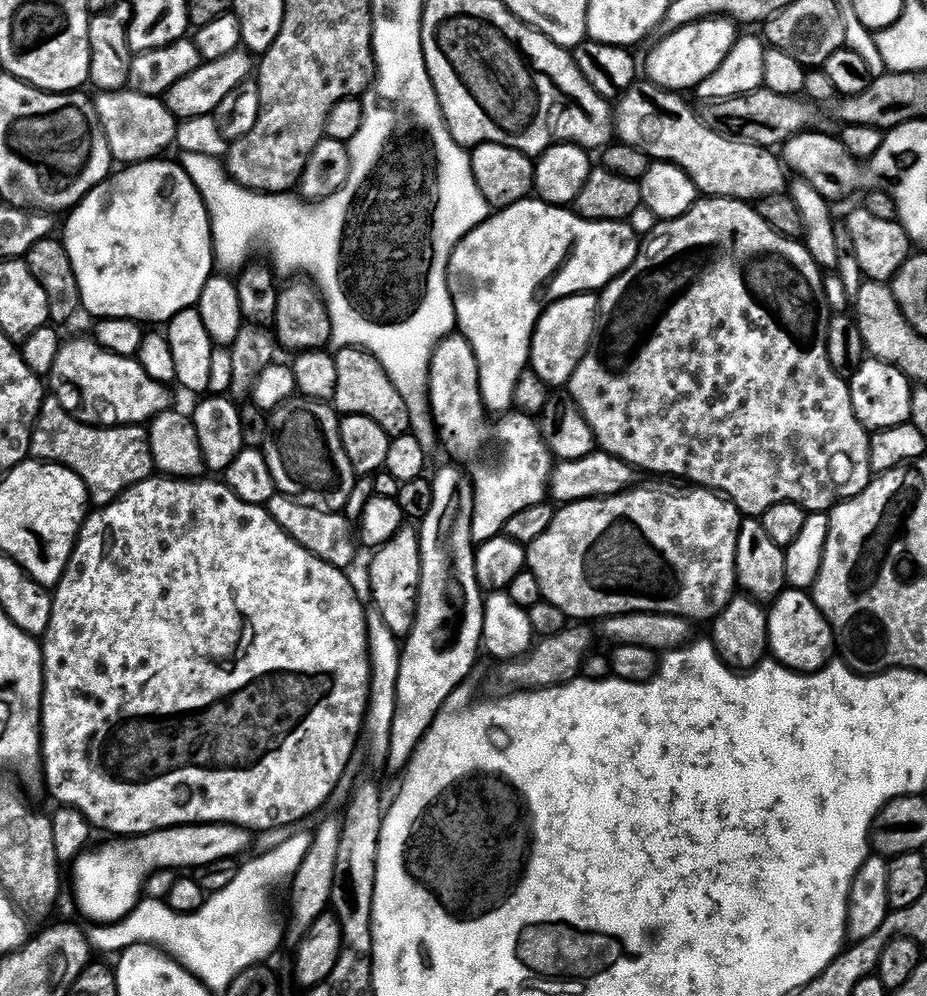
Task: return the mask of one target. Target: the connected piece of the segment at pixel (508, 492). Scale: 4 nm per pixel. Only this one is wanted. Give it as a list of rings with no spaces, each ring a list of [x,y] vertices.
[[[508,414],[501,420],[504,421],[496,428],[496,448],[500,453],[492,469],[480,480],[484,493],[477,498],[474,507],[476,538],[480,542],[501,535],[520,512],[544,502],[550,492],[554,457],[544,440],[541,425],[527,414]]]

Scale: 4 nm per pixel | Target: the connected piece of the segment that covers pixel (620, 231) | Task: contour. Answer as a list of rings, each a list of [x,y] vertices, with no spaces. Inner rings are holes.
[[[529,198],[520,200],[517,204],[509,204],[499,209],[501,212],[497,216],[481,219],[478,227],[467,232],[461,240],[460,245],[454,250],[452,255],[452,268],[458,275],[464,279],[464,284],[468,287],[469,300],[462,304],[462,312],[468,315],[467,335],[472,341],[472,346],[476,350],[476,359],[480,361],[480,393],[484,398],[485,409],[489,413],[508,414],[513,411],[516,403],[516,387],[518,386],[518,378],[529,367],[530,357],[532,354],[532,335],[536,329],[536,323],[540,321],[540,313],[542,311],[542,303],[544,301],[561,300],[567,296],[578,296],[587,293],[589,290],[603,290],[616,279],[621,276],[628,267],[635,262],[642,251],[642,239],[631,228],[631,223],[623,220],[589,220],[587,216],[583,216],[579,211],[573,210],[568,206],[558,204],[550,204],[543,198]]]

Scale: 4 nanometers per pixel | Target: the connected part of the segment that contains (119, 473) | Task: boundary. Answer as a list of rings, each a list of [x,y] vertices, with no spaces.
[[[48,398],[36,421],[34,452],[39,459],[50,460],[54,464],[67,464],[95,491],[97,488],[105,492],[108,498],[116,498],[153,475],[156,459],[152,456],[148,433],[149,429],[144,426],[105,428],[92,422],[83,424],[68,416],[67,410],[58,401]]]

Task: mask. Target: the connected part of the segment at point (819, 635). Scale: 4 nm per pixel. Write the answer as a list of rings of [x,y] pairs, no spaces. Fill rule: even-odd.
[[[789,587],[775,597],[773,604],[768,613],[768,647],[779,663],[809,674],[833,663],[832,651],[838,648],[836,630],[807,591]]]

